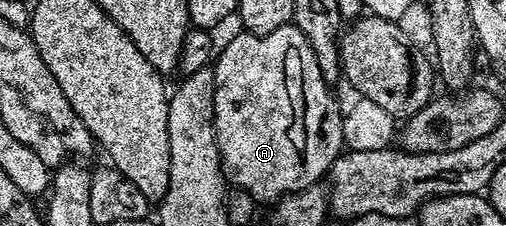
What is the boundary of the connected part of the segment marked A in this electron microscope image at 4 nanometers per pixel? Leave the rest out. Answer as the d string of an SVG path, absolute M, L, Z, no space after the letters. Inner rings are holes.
M294 23L273 30L273 34L258 36L243 31L233 42L222 45L213 64L215 74L215 137L219 147L219 160L223 163L226 179L234 187L244 188L256 201L278 201L290 192L299 192L311 184L320 183L330 173L331 163L344 151L343 118L339 104L331 93L332 85L317 67L303 76L303 64L314 65L315 52L307 35ZM303 88L311 91L311 108L307 108L307 96Z

